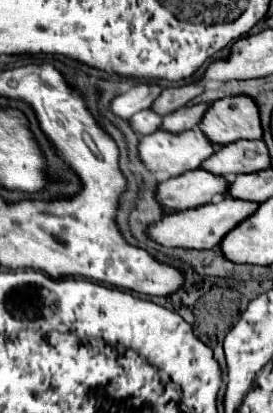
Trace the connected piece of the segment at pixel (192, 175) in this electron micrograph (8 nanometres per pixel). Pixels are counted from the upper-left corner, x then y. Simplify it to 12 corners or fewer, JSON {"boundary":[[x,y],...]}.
{"boundary":[[195,169],[161,181],[155,199],[185,211],[223,195],[223,177]]}

